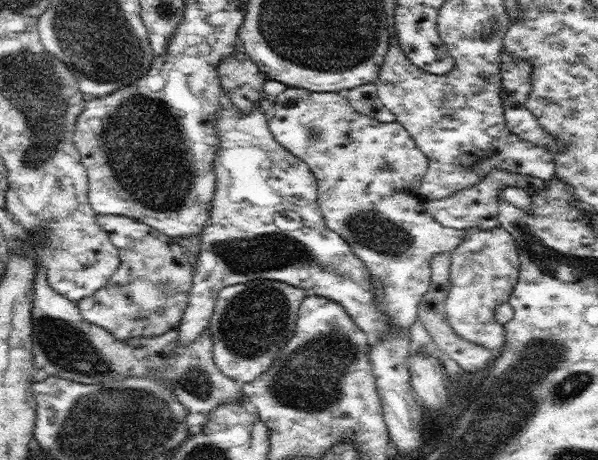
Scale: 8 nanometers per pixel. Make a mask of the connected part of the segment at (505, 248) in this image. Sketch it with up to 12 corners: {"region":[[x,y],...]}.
{"region":[[467,228],[449,252],[445,326],[493,356],[495,308],[519,280],[503,228]]}

